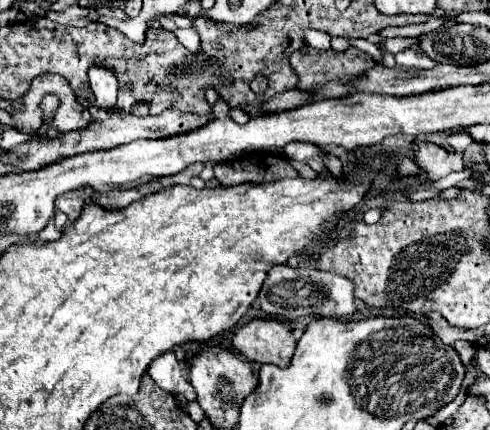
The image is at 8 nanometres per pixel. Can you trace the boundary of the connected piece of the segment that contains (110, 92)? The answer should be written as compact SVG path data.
M94 67L88 75L90 75L88 77L90 87L96 97L96 105L104 107L104 109L112 109L116 105L116 93L118 93L118 83L116 83L114 71L106 69L106 67Z

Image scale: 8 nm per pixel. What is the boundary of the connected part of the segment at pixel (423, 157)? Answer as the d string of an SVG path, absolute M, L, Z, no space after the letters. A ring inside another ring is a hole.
M416 143L418 149L414 151L414 161L428 171L428 175L436 181L440 177L446 177L452 171L462 171L464 163L462 163L462 155L460 153L448 153L432 143Z

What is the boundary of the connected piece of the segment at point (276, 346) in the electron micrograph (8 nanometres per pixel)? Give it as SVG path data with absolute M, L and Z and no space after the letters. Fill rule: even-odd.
M254 319L236 329L232 347L250 361L288 367L288 361L294 355L296 339L290 327L278 319Z

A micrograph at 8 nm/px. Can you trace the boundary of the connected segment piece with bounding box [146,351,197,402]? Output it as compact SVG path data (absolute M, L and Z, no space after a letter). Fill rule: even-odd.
M166 351L164 355L160 355L160 359L154 359L148 365L146 371L158 387L162 387L165 391L170 391L171 394L182 394L186 397L188 402L197 399L197 394L186 379L182 376L182 369L180 363L176 361L172 351Z

